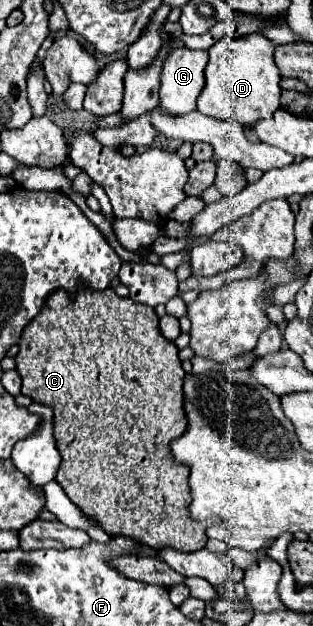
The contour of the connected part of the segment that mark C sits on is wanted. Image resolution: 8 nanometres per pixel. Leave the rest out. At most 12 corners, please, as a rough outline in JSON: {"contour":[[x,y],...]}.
{"contour":[[112,289],[26,325],[58,485],[110,537],[188,553],[176,345]]}

